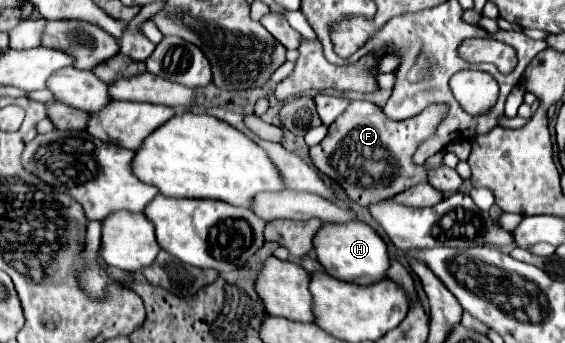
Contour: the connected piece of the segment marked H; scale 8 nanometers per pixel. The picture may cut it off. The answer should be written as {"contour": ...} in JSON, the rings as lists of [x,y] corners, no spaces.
{"contour":[[[359,220],[343,222],[343,224],[329,224],[329,222],[323,224],[321,230],[315,234],[313,250],[319,264],[325,268],[327,274],[339,280],[347,280],[347,282],[373,284],[375,280],[383,280],[389,268],[385,242],[369,224],[359,222]]]}

